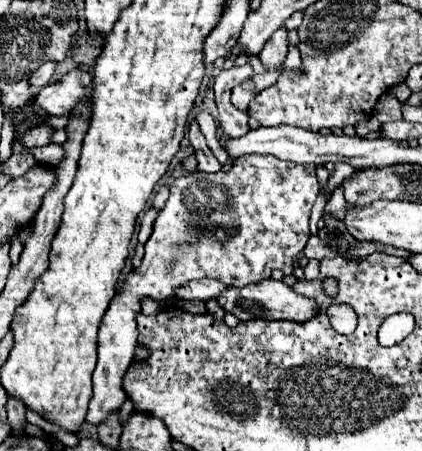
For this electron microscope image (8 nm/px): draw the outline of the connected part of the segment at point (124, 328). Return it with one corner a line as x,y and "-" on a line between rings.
252,155
238,157
228,171
194,171
174,179
170,187
170,197
154,223
154,233
144,245
146,253
142,257
140,267
132,269
132,273
124,279
120,293
114,295
102,319
98,331
98,365
94,371
94,397
90,399
90,409
86,415
88,423
102,423
116,407
120,407
126,401
122,379
130,367
134,349
138,345
136,315
140,313
140,301
144,297
150,297
154,301
166,301
174,297
174,291
178,287
186,285
192,279
204,277
218,279
230,287
244,287
260,283
262,279
270,279
274,269
284,271
284,275
292,275
294,257
300,255
300,251
306,247
310,239
310,209
320,193
314,169
316,167
312,165
292,165
290,161
280,161
272,155

